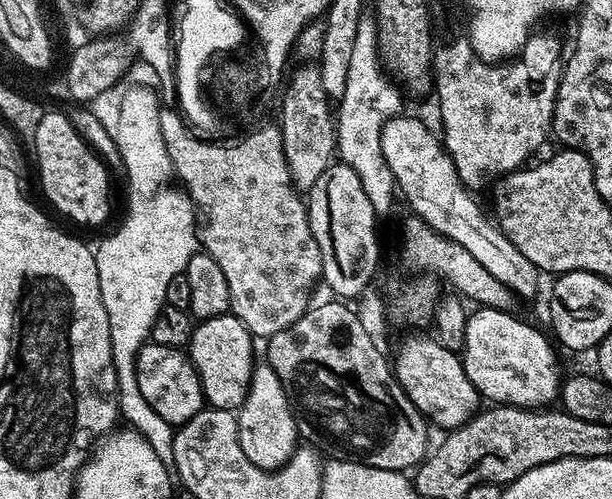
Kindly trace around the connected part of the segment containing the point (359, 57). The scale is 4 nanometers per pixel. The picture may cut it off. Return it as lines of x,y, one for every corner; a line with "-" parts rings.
363,17
358,23
351,61
348,62
346,89
335,107
336,154
340,162
351,165
351,169
359,173
359,181
363,181
363,190
374,204
380,196
381,173
383,175
385,167
380,134
383,133
383,127
403,111
401,95
397,89
398,84
387,74
378,54
377,21
373,17

